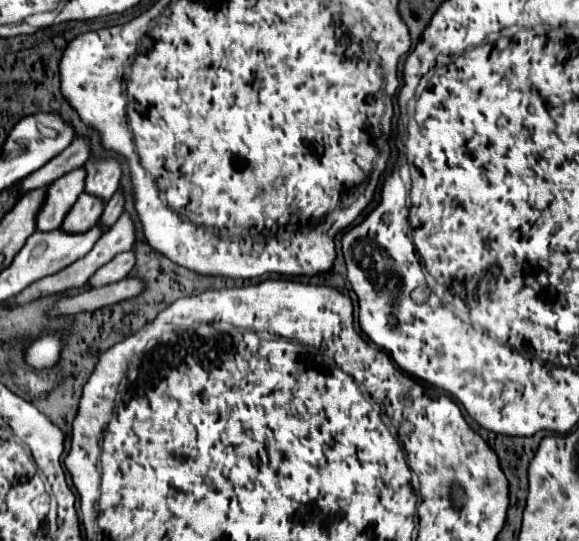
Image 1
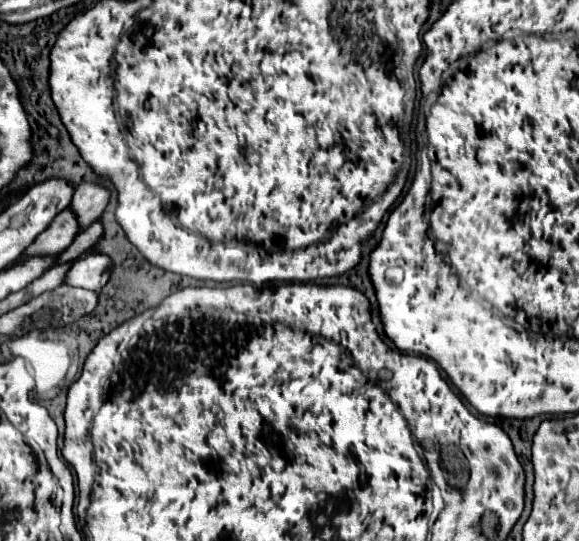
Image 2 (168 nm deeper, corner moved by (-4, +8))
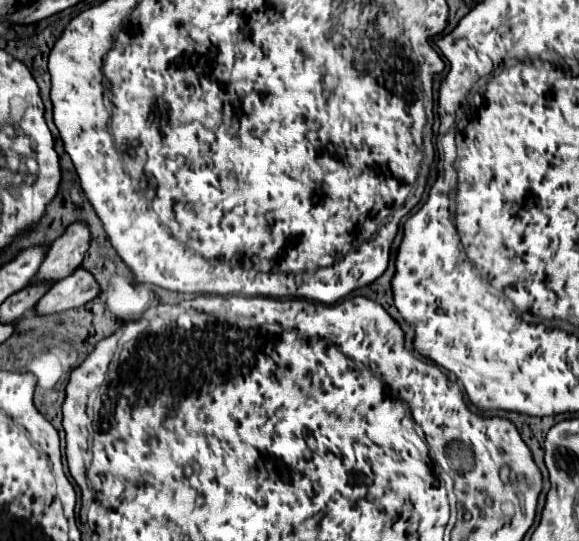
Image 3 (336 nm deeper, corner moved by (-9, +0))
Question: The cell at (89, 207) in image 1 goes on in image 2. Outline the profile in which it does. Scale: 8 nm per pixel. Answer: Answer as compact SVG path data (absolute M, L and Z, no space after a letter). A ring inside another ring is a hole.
M65 208L55 216L55 220L35 238L35 242L15 260L13 266L21 260L27 260L29 256L55 256L57 252L63 252L77 236L75 230L75 216L71 216L71 210Z

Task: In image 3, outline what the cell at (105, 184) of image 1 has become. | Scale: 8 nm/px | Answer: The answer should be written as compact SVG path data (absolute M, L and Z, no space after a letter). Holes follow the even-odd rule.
M72 222L66 232L52 242L44 264L40 266L40 272L34 282L38 280L62 280L64 276L70 276L84 260L88 248L90 248L90 228L84 222Z

